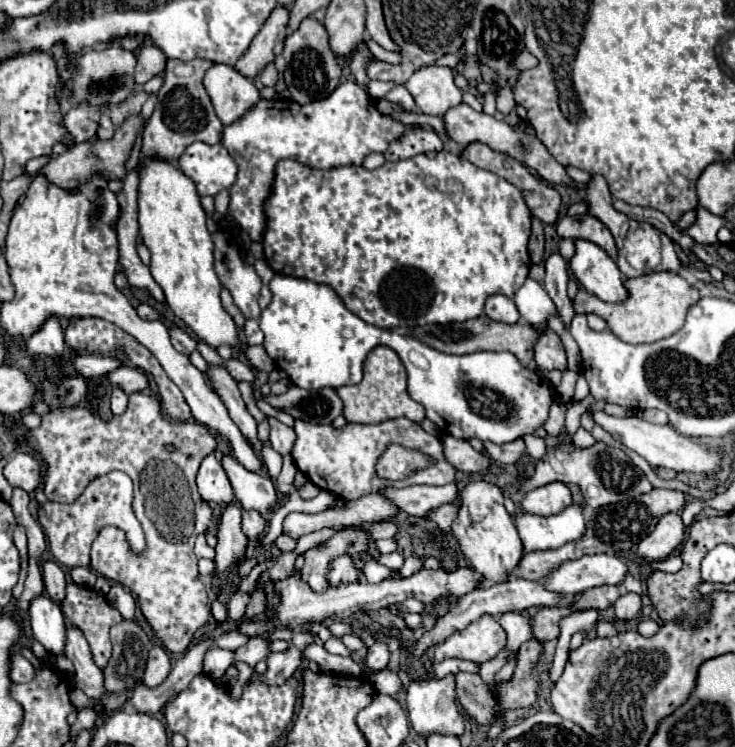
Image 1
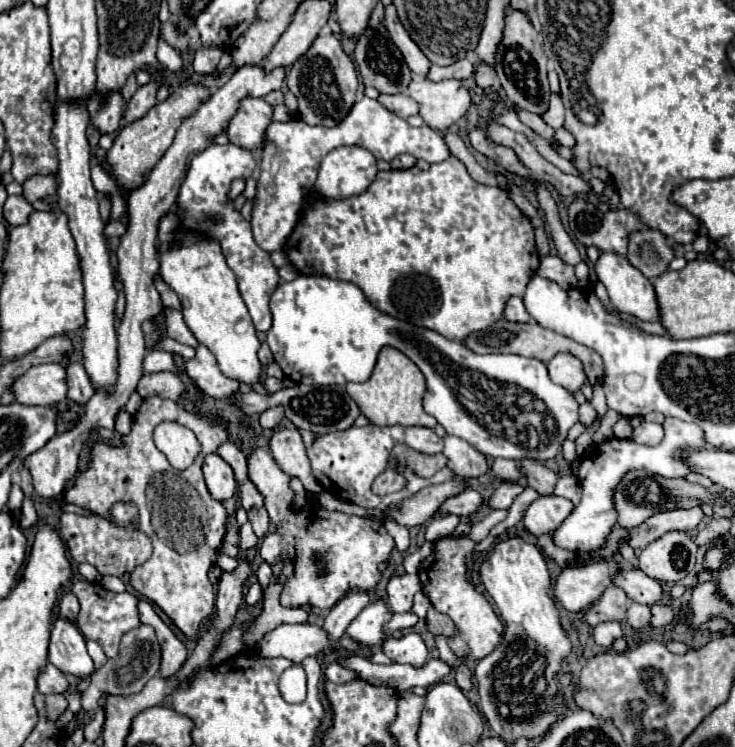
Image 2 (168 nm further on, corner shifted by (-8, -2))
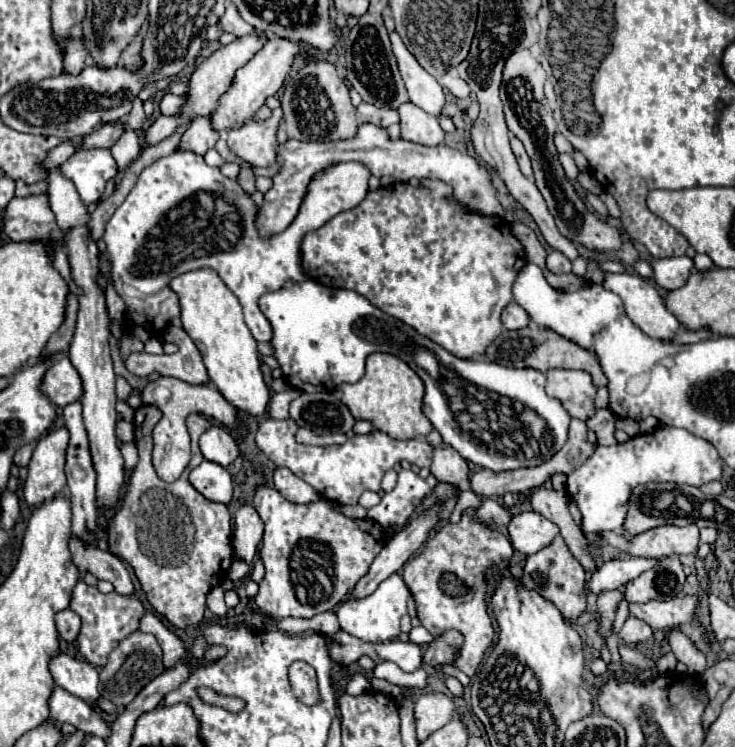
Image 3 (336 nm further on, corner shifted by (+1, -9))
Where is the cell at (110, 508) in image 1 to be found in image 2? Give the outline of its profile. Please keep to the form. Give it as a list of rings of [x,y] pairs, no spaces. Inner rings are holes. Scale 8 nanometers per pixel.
[[[132,503],[114,505],[110,517],[100,517],[100,515],[80,517],[76,513],[64,513],[60,517],[60,531],[76,563],[90,563],[100,571],[100,575],[124,577],[152,555],[150,539],[142,531],[130,527],[134,517],[136,517],[136,507]]]

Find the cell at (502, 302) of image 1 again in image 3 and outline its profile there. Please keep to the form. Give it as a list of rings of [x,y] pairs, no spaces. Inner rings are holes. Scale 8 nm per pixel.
[[[509,302],[501,314],[501,322],[507,330],[519,330],[529,324],[529,316],[517,302]]]

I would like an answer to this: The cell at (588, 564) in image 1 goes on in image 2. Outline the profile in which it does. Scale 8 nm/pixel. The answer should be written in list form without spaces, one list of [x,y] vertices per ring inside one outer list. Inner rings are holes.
[[[622,569],[616,579],[614,585],[622,587],[626,591],[626,595],[642,605],[654,605],[660,603],[664,597],[664,589],[658,581],[650,579],[648,575],[644,575],[640,569]]]

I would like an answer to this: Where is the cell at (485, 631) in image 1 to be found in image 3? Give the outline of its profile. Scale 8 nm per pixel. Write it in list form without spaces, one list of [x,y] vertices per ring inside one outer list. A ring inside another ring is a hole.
[[[463,514],[461,522],[445,524],[433,538],[429,538],[425,548],[421,550],[421,554],[411,558],[403,568],[403,580],[409,586],[415,602],[417,602],[417,616],[419,616],[421,624],[429,632],[443,632],[443,630],[455,628],[465,636],[465,644],[463,644],[459,662],[455,666],[471,678],[475,676],[475,672],[495,636],[491,616],[487,612],[487,604],[483,598],[485,596],[483,572],[489,566],[493,566],[495,562],[509,560],[511,554],[513,554],[513,546],[501,532],[497,532],[491,526],[477,524],[469,518],[469,514]],[[447,572],[455,574],[469,588],[463,596],[447,596],[441,590],[439,580]]]

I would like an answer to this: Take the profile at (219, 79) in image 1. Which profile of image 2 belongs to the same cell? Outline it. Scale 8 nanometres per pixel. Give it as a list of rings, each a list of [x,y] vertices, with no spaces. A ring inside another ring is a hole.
[[[244,99],[240,111],[232,117],[228,127],[230,143],[248,149],[260,151],[264,145],[266,127],[272,123],[272,107],[264,99]]]

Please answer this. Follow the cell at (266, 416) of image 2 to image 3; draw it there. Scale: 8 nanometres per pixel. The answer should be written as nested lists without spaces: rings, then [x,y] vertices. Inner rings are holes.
[[[287,388],[285,392],[279,392],[275,394],[271,400],[269,400],[269,416],[275,418],[275,420],[285,420],[289,418],[289,402],[293,398],[297,398],[301,394],[301,390],[293,390],[293,388]]]

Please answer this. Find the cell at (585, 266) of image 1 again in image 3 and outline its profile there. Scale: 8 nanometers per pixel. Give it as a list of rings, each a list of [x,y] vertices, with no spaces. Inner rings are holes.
[[[605,272],[603,288],[615,292],[615,294],[623,300],[623,308],[625,308],[627,316],[629,316],[631,322],[633,322],[635,326],[639,326],[647,336],[657,338],[657,340],[669,340],[669,338],[673,338],[673,334],[679,330],[679,322],[677,322],[677,318],[665,308],[665,302],[663,302],[661,292],[655,290],[655,286],[653,286],[651,282],[647,282],[647,280],[643,280],[641,276],[637,276],[637,274],[627,274],[627,272],[621,272],[621,274]]]

